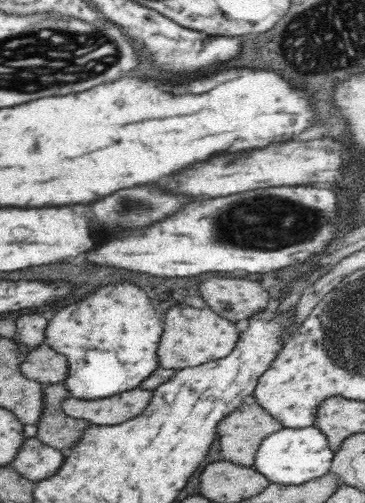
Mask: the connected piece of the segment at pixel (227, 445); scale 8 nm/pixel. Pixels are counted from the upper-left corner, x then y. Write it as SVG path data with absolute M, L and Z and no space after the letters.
M243 402L219 422L217 436L220 436L221 456L224 461L253 466L261 442L284 427L257 402Z

